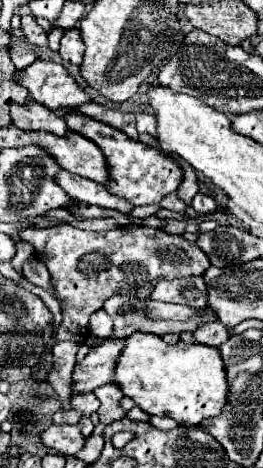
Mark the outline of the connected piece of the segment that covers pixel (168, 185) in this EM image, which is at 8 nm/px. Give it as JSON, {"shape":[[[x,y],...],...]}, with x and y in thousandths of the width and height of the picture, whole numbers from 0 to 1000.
{"shape":[[[300,241],[247,246],[247,263],[270,280],[331,293],[354,301],[399,331],[399,348],[414,361],[414,391],[399,391],[399,404],[498,438],[559,438],[559,434],[605,434],[627,417],[665,412],[673,400],[696,387],[696,361],[673,344],[658,344],[643,331],[620,331],[589,314],[567,314],[536,301],[490,297],[475,284],[460,284],[437,271],[414,271],[399,263],[376,263],[361,254],[338,254]]]}

